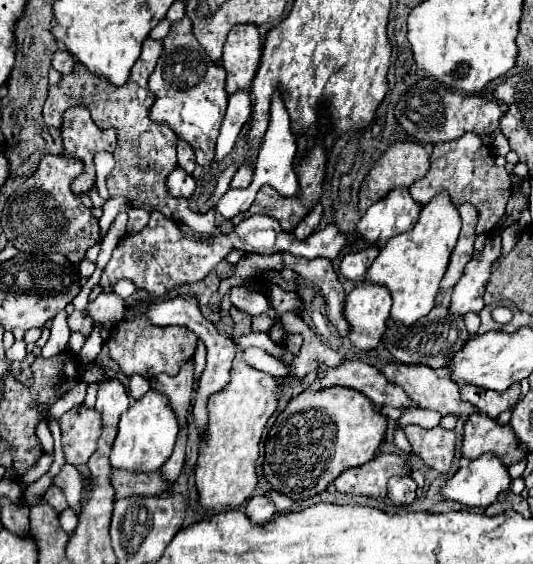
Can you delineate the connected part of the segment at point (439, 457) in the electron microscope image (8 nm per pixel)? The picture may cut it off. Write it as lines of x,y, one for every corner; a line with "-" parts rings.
405,426
407,440
413,448
413,454
419,456
425,466
445,474
451,466
455,454
455,434
453,430
443,428
419,428
419,426

